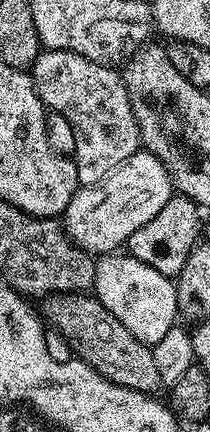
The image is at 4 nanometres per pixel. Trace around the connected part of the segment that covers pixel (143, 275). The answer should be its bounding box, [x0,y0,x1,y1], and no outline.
[93,253,178,345]

